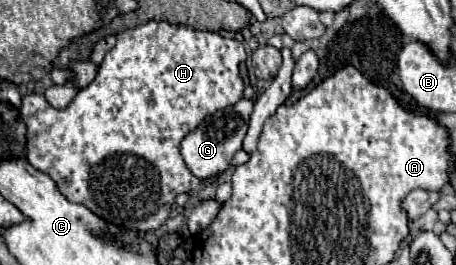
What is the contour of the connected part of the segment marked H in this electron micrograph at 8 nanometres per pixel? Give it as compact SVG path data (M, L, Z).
M148 22L148 24L142 24L142 26L136 26L136 28L130 28L130 30L124 30L124 32L118 32L116 34L116 46L104 56L100 68L98 68L98 74L94 78L94 82L82 90L78 90L78 94L74 96L74 100L70 102L68 108L64 110L56 110L52 108L46 98L42 94L28 94L22 98L22 106L20 106L20 116L22 120L26 122L28 126L28 162L36 168L36 170L42 170L44 174L48 174L58 190L70 200L70 202L76 202L76 204L84 204L86 208L90 208L96 216L104 218L106 222L112 222L116 226L124 226L124 228L132 228L132 230L138 230L138 232L148 232L148 230L158 230L166 218L170 216L170 208L174 204L174 198L180 194L180 192L192 192L200 186L200 180L188 170L188 166L184 164L184 158L180 154L180 142L182 138L196 130L198 124L208 116L208 114L214 114L216 110L220 108L226 108L226 106L232 106L236 104L238 100L242 100L242 92L244 92L244 82L242 82L242 76L240 76L240 62L246 60L246 50L244 50L244 44L238 42L238 40L232 40L232 38L224 38L220 36L218 32L206 32L206 30L196 30L196 28L190 28L190 26L174 26L170 22Z

